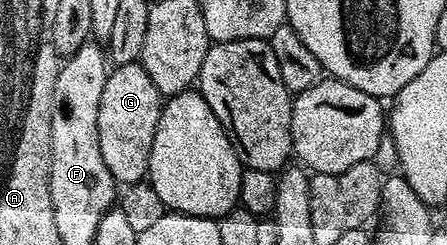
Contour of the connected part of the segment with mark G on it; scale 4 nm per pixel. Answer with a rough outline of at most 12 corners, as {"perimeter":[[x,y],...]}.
{"perimeter":[[139,62],[109,69],[98,148],[145,181],[162,96]]}

